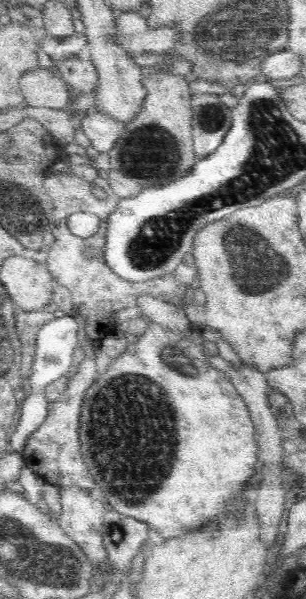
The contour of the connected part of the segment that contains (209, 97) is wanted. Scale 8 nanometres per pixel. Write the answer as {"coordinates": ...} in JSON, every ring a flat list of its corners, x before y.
{"coordinates":[[197,93,192,94,190,107,193,116,191,124,194,151,197,158,200,159,211,154,222,143,232,123,232,108,221,102,221,98,217,94]]}

